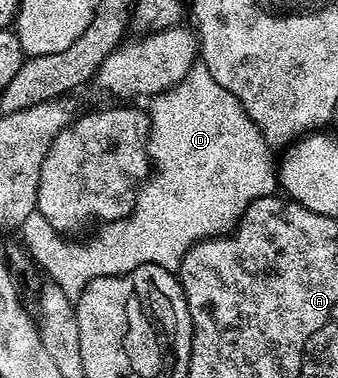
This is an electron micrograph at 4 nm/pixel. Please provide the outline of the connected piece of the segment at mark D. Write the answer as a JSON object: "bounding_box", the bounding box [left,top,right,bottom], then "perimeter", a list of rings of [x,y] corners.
{"bounding_box":[19,60,277,300],"perimeter":[[[202,60],[196,61],[194,68],[185,76],[185,80],[179,82],[172,90],[167,90],[164,94],[158,95],[150,103],[149,117],[151,119],[151,132],[147,139],[147,152],[151,156],[153,169],[150,171],[149,177],[143,183],[139,193],[135,195],[135,207],[131,209],[131,213],[126,214],[121,220],[102,223],[96,229],[98,231],[85,244],[66,244],[68,242],[66,237],[56,233],[53,226],[49,224],[49,220],[45,219],[45,216],[42,216],[39,210],[34,210],[25,216],[25,220],[19,227],[19,233],[21,233],[22,238],[20,241],[23,248],[27,251],[28,257],[34,263],[36,261],[41,266],[42,270],[50,277],[48,279],[55,286],[61,288],[69,299],[77,300],[81,292],[93,280],[100,279],[101,276],[125,275],[134,268],[143,267],[145,264],[160,266],[172,272],[178,271],[180,260],[187,255],[191,246],[195,246],[198,242],[203,242],[207,238],[218,238],[222,235],[230,234],[238,226],[244,212],[251,204],[265,196],[276,193],[277,158],[276,155],[271,155],[274,154],[273,147],[267,143],[265,136],[261,136],[257,124],[253,124],[253,120],[245,112],[245,108],[241,108],[237,96],[233,96],[233,92],[221,88],[221,84],[217,84],[213,80],[213,76],[209,76],[209,68]]]}

